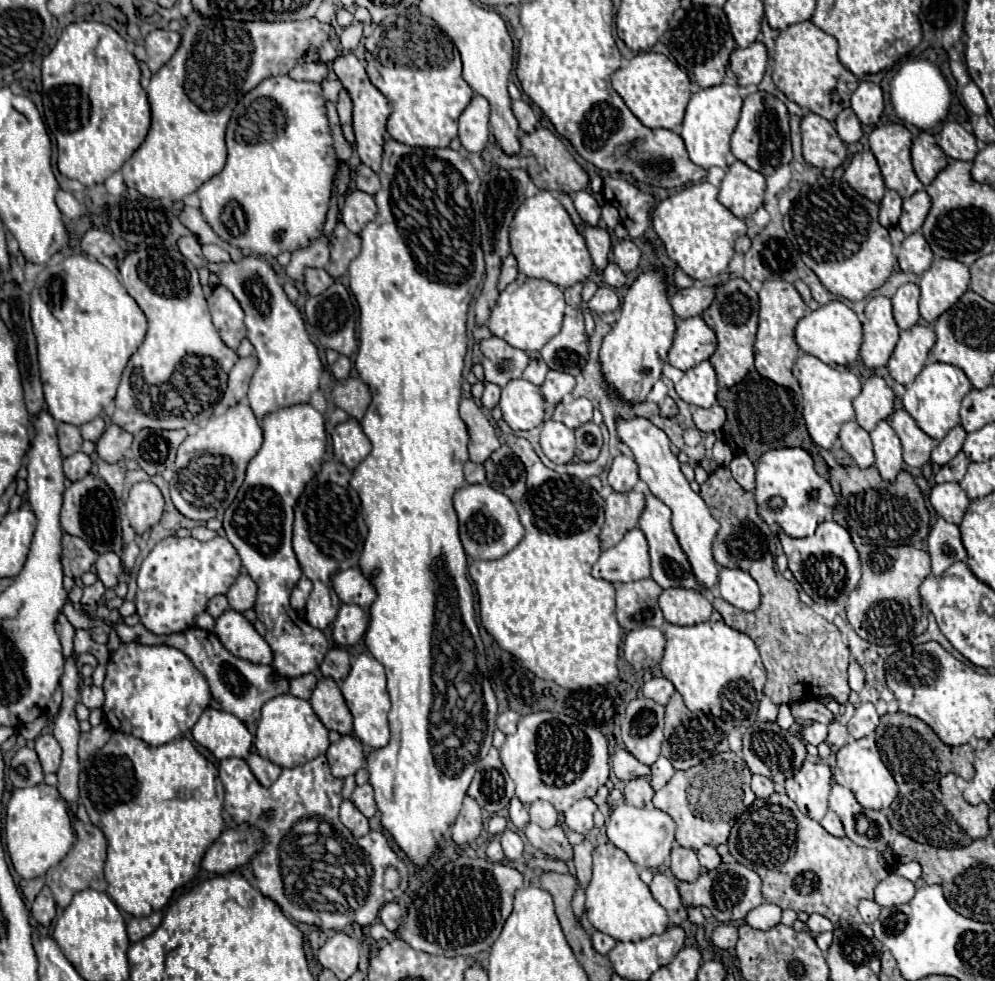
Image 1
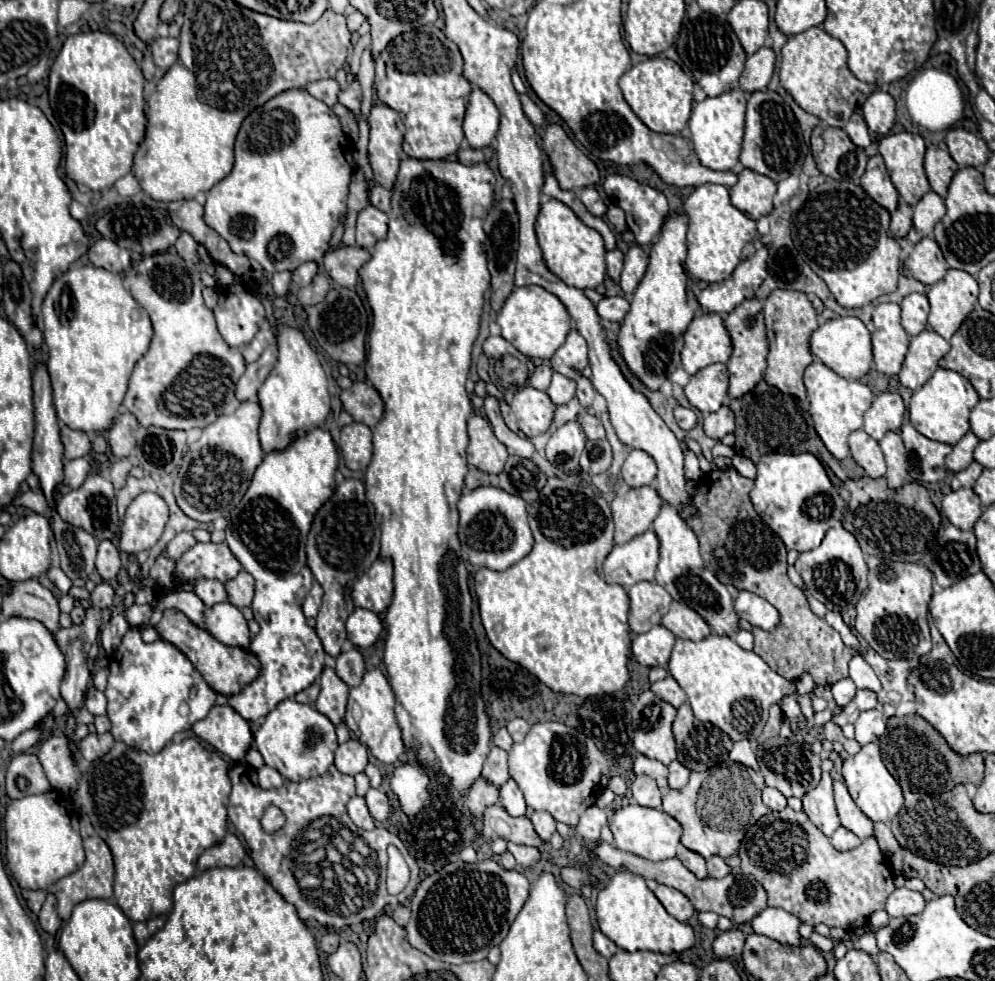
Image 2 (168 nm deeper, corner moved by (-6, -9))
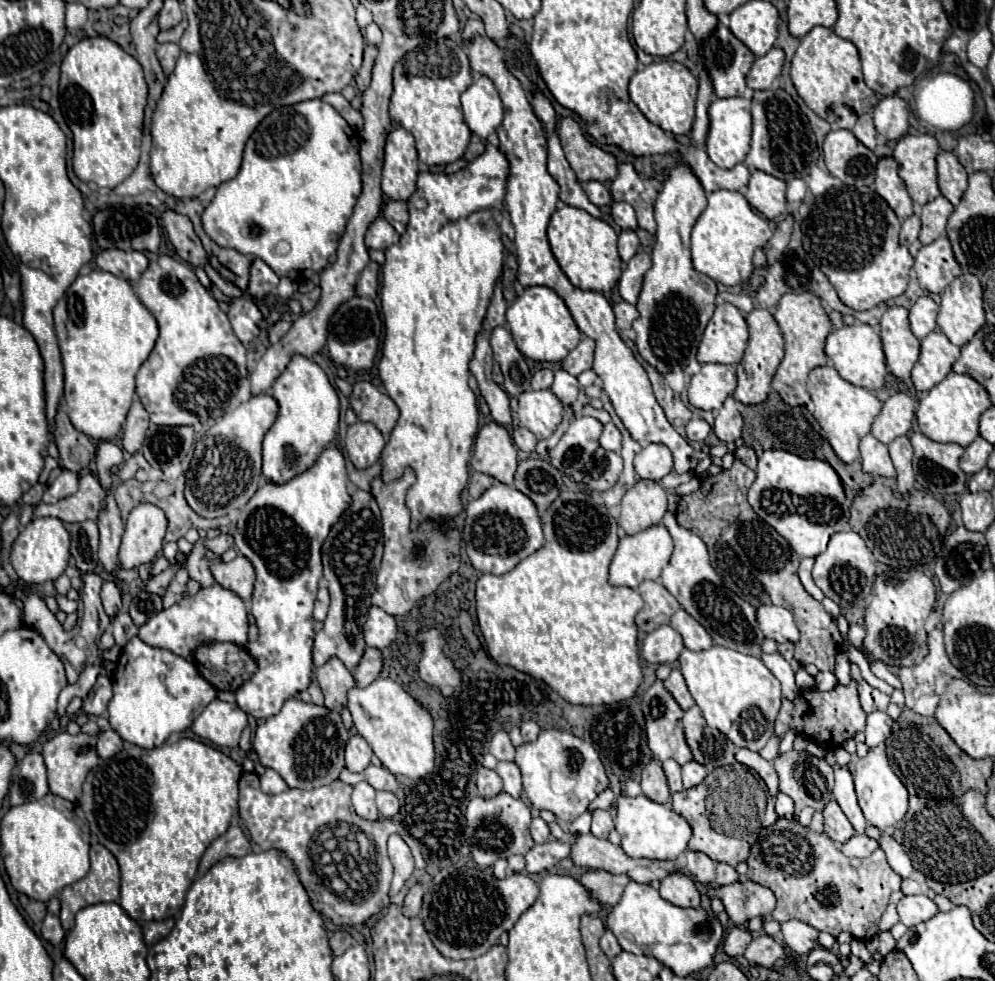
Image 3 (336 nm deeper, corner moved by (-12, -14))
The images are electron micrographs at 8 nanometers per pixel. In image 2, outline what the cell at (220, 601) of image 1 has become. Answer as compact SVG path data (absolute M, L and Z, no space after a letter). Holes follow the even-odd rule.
M202 579L196 583L194 587L196 595L204 601L206 607L212 607L212 605L218 605L218 603L224 603L226 601L226 589L220 581L208 581L208 579Z

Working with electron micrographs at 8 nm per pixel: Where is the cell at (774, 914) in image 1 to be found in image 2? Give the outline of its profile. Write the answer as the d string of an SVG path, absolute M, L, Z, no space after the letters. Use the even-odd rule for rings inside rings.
M768 907L752 919L754 933L766 935L774 941L788 943L788 945L800 945L798 927L800 927L798 917L794 917L792 913L784 909L776 909L776 907Z

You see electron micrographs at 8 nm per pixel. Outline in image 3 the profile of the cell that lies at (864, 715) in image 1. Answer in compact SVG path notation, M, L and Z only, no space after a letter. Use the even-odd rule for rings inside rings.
M870 712L866 718L866 744L868 748L874 748L882 744L890 736L892 718L886 712Z

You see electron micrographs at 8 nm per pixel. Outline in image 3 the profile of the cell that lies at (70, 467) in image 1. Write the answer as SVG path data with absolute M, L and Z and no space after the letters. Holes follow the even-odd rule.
M62 470L60 476L48 486L42 500L46 504L54 504L66 496L72 496L76 490L78 490L78 474L70 472L70 470Z

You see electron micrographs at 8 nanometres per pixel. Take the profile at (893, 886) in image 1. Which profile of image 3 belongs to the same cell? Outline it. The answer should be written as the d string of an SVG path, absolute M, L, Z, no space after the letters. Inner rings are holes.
M922 894L920 896L904 896L896 906L898 906L900 922L906 924L908 928L930 920L938 912L938 906L928 896L922 896Z

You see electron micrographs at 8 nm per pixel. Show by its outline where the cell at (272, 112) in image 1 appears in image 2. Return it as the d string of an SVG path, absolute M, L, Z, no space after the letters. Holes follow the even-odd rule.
M304 89L282 91L244 119L236 137L234 169L206 193L206 225L226 239L234 253L258 261L268 273L294 271L306 261L322 261L338 219L346 213L352 171L350 141L332 109Z

